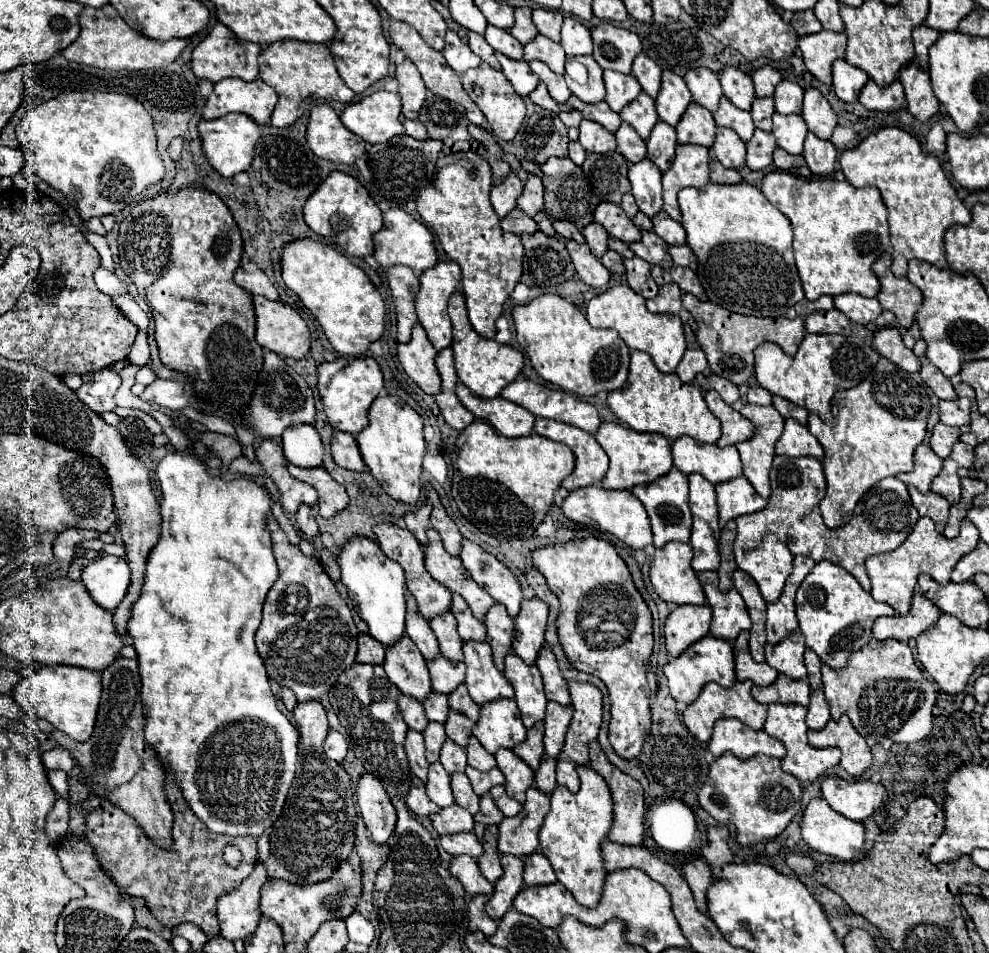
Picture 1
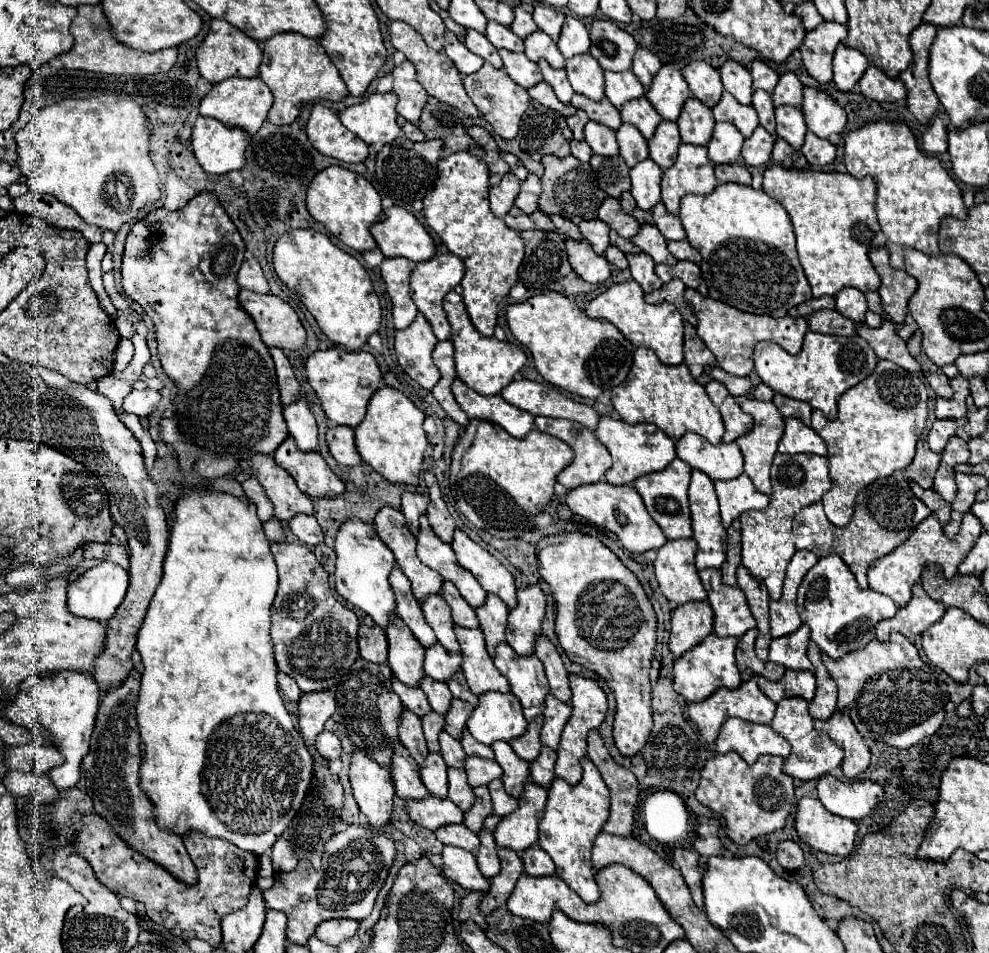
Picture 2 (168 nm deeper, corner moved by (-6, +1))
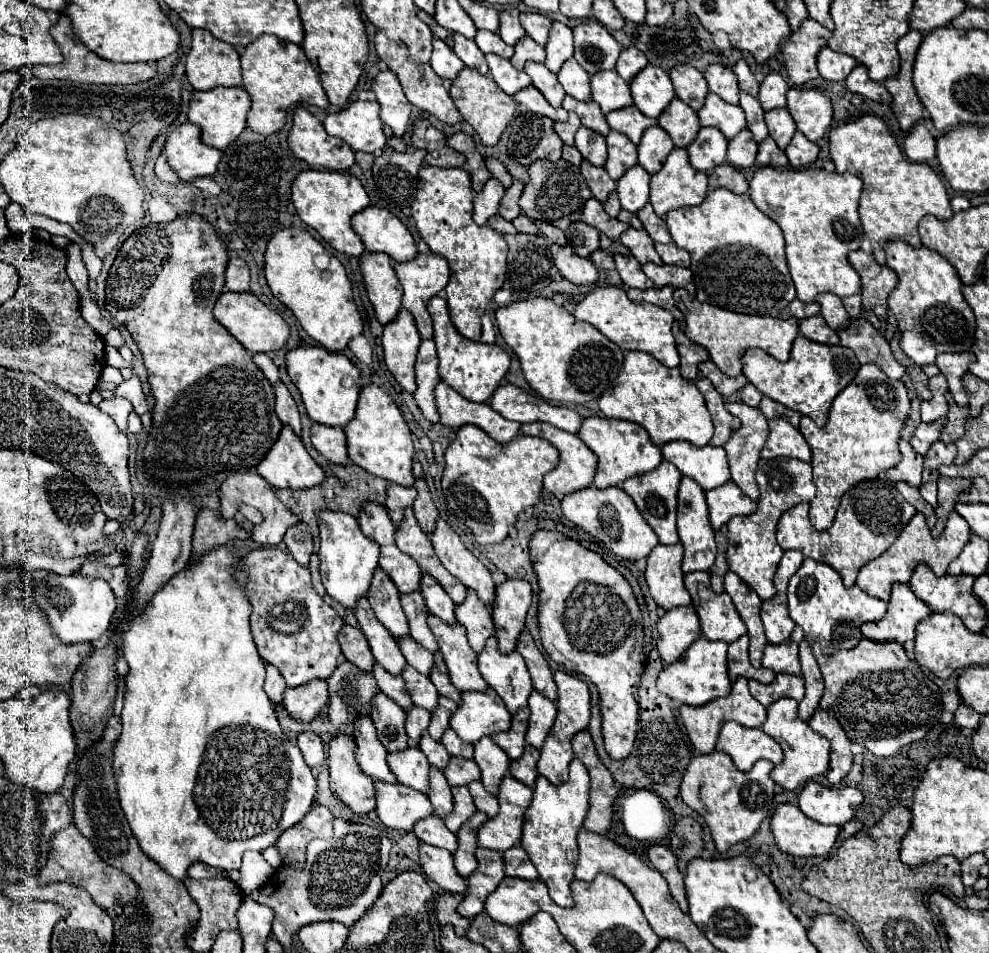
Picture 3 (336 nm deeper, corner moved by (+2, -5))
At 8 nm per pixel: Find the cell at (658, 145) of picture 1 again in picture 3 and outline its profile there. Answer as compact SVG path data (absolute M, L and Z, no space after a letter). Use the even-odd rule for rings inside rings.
M659 125L647 129L641 137L641 143L637 145L639 149L639 165L647 171L647 173L657 173L663 167L663 161L667 159L667 155L673 149L673 141L667 135L667 131L663 131Z

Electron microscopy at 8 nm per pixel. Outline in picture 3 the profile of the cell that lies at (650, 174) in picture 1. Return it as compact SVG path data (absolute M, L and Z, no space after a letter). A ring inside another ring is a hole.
M641 165L627 169L617 183L617 195L623 209L637 213L649 201L649 179L651 175Z

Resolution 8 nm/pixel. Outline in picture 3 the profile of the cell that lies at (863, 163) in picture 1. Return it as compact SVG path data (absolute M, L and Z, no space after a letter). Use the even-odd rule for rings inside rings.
M863 115L857 121L849 121L849 123L843 123L835 129L831 129L831 133L829 133L829 153L831 153L831 159L833 159L835 169L839 173L853 173L853 175L861 177L861 181L863 181L863 191L861 191L861 201L859 201L859 217L861 217L865 237L873 245L873 257L875 257L877 263L885 265L883 245L893 237L901 237L905 243L909 243L913 247L921 245L921 239L917 235L917 223L921 221L921 217L925 217L925 215L935 215L937 219L951 219L953 217L949 197L947 197L945 185L939 179L939 175L927 163L907 161L903 157L903 151L899 149L897 141L889 133L887 125L879 117Z

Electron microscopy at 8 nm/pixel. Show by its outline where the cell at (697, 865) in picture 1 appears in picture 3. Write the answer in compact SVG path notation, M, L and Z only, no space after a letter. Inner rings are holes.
M651 845L649 851L649 861L651 865L667 879L669 891L673 899L679 903L681 911L687 913L687 897L685 897L685 883L683 883L683 873L677 869L677 859L675 855L665 847L665 845Z

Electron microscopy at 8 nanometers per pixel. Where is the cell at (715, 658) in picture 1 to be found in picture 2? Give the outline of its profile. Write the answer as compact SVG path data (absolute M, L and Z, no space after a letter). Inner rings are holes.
M711 633L699 645L695 645L685 655L681 655L673 667L675 691L683 695L687 701L703 701L719 687L737 689L741 683L741 675L735 665L735 645L737 645L735 637L719 637Z

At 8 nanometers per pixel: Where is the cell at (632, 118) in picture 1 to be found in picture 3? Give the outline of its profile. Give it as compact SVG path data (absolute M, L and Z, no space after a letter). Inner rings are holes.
M635 105L623 107L619 111L611 111L611 113L607 113L605 119L607 119L607 123L609 123L611 129L627 135L633 143L639 143L643 131L647 127L657 125L657 119L651 119L651 117L643 115Z

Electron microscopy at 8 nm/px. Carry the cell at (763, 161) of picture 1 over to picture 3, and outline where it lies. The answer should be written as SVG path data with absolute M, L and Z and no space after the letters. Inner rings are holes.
M743 129L741 133L737 133L727 147L727 161L731 165L735 165L737 169L743 167L751 167L755 163L755 155L757 155L757 143L753 141L751 133L747 129Z

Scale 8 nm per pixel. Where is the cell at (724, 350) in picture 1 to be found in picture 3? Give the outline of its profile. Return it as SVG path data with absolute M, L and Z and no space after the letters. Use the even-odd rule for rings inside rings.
M675 289L675 303L685 313L685 323L687 323L685 335L691 341L703 345L709 351L711 361L729 377L741 375L741 357L743 357L745 349L749 349L749 347L759 347L759 349L767 351L771 357L775 357L779 361L787 361L791 345L793 345L795 337L799 335L799 331L797 331L799 323L793 317L779 319L779 317L731 313L731 311L701 303L697 299L691 299L685 289Z

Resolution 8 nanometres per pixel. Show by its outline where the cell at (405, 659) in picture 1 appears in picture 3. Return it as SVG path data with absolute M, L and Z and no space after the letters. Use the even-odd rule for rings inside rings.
M359 597L359 603L355 605L353 613L359 621L359 627L363 629L365 637L367 637L367 643L371 647L375 661L381 663L391 675L399 675L407 661L399 653L395 637L391 633L387 633L387 629L383 629L381 623L375 619L375 613L371 611L367 597Z

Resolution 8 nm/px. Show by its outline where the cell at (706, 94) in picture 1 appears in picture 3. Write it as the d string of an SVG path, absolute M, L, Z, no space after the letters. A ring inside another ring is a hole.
M677 65L675 69L671 69L669 77L675 87L675 95L685 101L693 111L699 111L709 93L703 73L691 65Z

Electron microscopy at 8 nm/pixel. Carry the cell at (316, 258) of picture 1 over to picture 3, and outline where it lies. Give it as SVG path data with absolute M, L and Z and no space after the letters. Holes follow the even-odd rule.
M291 227L271 235L265 249L265 279L271 293L293 311L305 333L327 351L343 351L353 337L361 335L363 321L353 303L345 267L305 229Z

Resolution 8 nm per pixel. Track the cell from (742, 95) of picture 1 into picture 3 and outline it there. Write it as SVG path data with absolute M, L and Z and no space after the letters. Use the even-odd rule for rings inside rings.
M709 65L705 69L705 79L709 83L709 89L719 95L727 103L739 103L739 89L737 89L737 77L733 69L723 67L723 65Z

